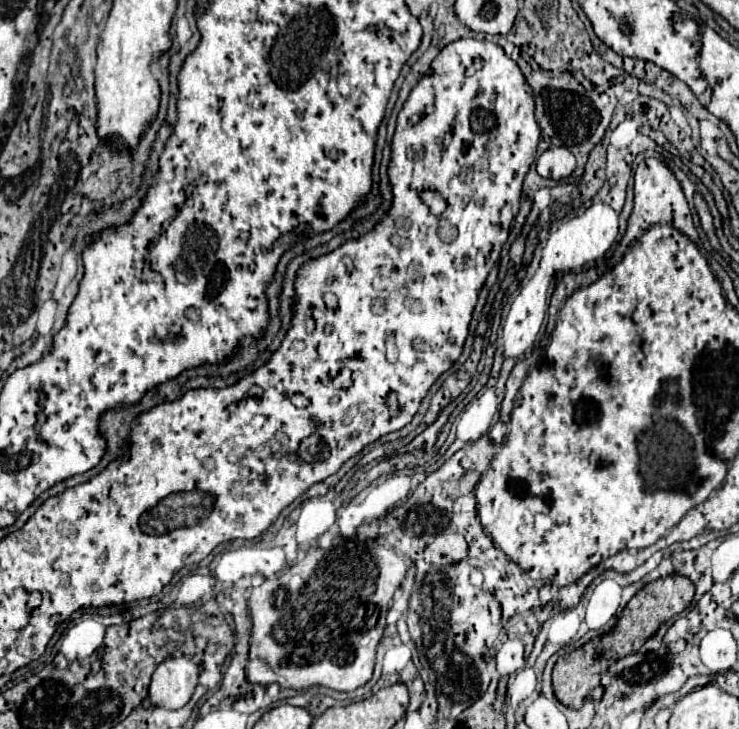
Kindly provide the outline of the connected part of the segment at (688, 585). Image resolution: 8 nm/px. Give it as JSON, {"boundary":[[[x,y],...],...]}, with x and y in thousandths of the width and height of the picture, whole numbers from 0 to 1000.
{"boundary":[[[919,787],[892,793],[881,801],[876,801],[873,807],[867,807],[848,826],[843,840],[838,842],[838,850],[835,850],[835,859],[829,861],[829,867],[811,872],[811,875],[800,878],[797,883],[781,889],[773,897],[759,900],[754,905],[754,911],[748,916],[748,947],[751,947],[751,955],[756,957],[756,963],[770,971],[786,971],[792,957],[800,952],[800,947],[811,941],[813,925],[821,922],[827,905],[843,903],[843,900],[865,892],[867,883],[873,883],[873,878],[881,875],[897,853],[908,850],[911,845],[922,842],[927,834],[932,834],[938,815],[940,815],[938,798],[932,798],[932,793],[919,790]]]}

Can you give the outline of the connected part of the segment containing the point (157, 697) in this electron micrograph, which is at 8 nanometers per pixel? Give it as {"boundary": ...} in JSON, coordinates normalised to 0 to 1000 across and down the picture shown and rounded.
{"boundary":[[[250,898],[221,905],[202,938],[204,963],[229,974],[248,971],[268,940],[269,922],[272,916]]]}

